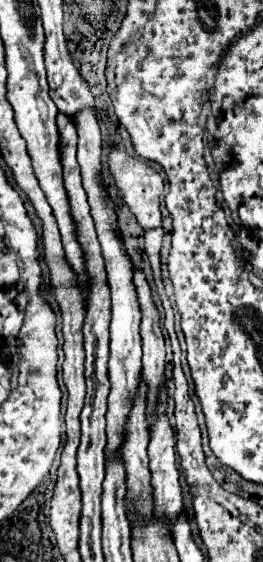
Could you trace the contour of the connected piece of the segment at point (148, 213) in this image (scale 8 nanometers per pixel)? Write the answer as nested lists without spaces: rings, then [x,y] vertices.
[[[114,149],[108,157],[110,163],[110,171],[116,179],[116,187],[122,191],[124,195],[124,203],[130,207],[130,211],[136,215],[138,223],[148,231],[148,229],[156,229],[162,227],[162,211],[160,211],[160,195],[164,189],[164,181],[162,177],[148,167],[146,163],[140,163],[138,159],[130,157],[126,151],[118,151]]]

